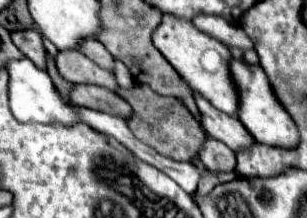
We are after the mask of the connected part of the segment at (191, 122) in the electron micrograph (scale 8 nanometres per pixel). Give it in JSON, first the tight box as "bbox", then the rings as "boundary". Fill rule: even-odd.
{"bbox":[117,84,207,162],"boundary":[[[135,84],[133,88],[119,86],[117,94],[131,104],[133,116],[127,118],[127,124],[141,142],[155,148],[159,154],[179,162],[189,162],[199,154],[199,148],[205,142],[207,134],[203,132],[201,124],[193,118],[193,114],[181,104],[181,100],[155,94],[149,86],[143,86],[143,84]]]}

